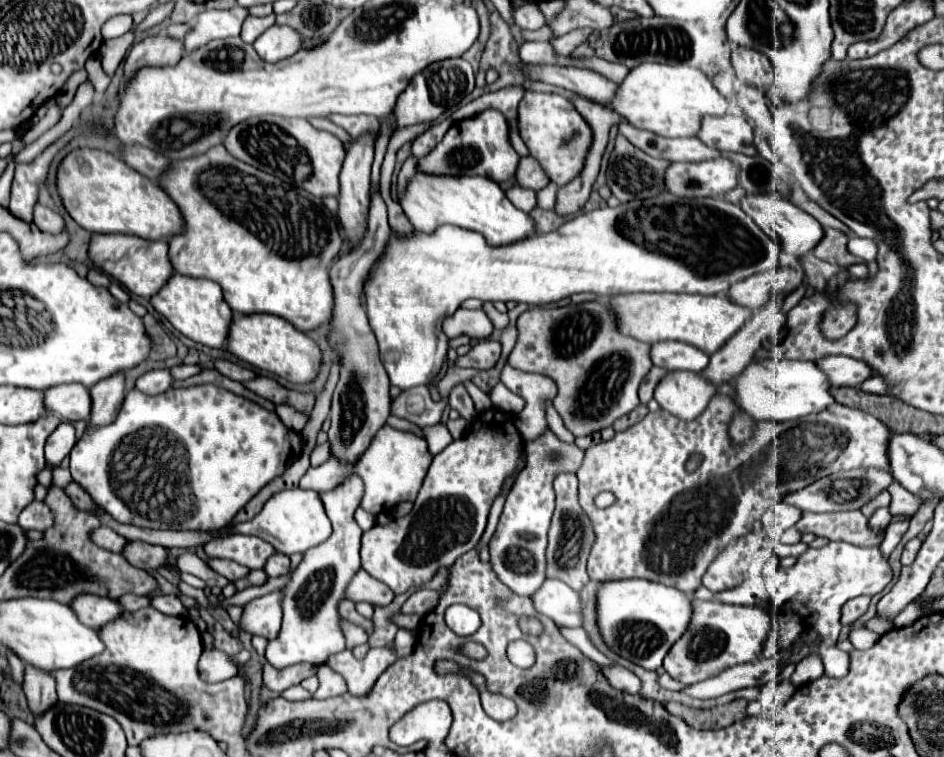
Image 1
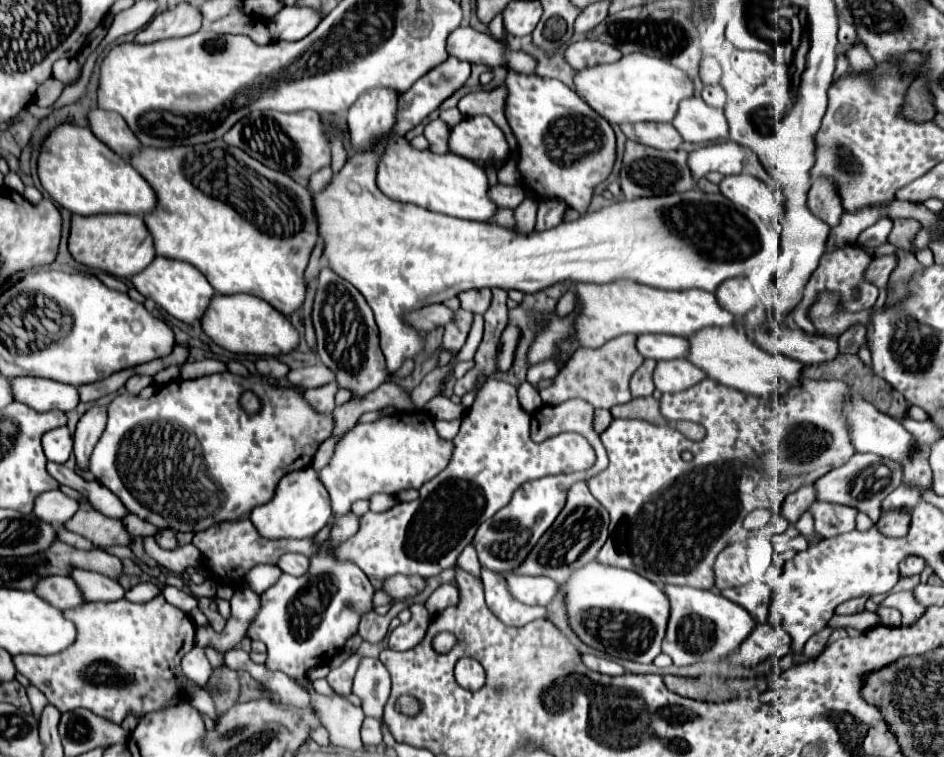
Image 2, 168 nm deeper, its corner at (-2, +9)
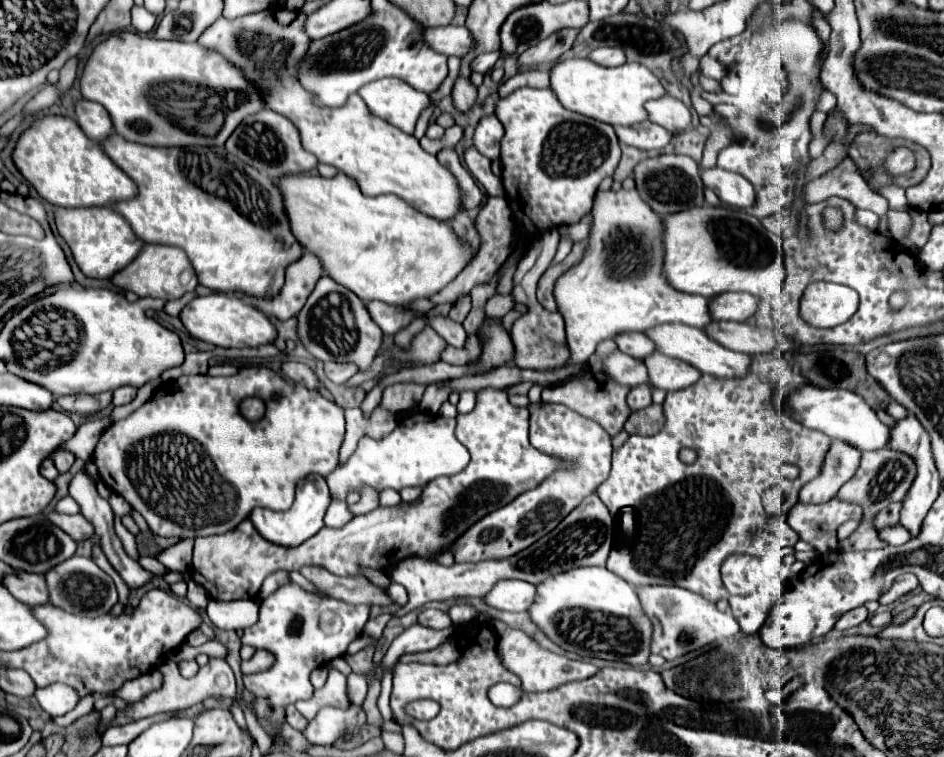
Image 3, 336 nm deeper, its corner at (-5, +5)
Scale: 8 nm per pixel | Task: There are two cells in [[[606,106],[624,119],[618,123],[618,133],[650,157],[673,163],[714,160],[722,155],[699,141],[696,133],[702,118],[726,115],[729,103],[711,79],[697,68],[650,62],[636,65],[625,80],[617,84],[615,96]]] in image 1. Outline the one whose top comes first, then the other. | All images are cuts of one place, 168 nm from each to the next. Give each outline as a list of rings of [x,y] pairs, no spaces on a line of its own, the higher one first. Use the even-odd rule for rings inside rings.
[[[650,62],[629,70],[625,80],[617,84],[615,96],[606,106],[631,126],[667,138],[694,137],[702,118],[723,116],[729,111],[725,97],[699,69],[687,64]]]
[[[626,121],[618,123],[618,133],[627,138],[631,144],[641,149],[650,157],[666,159],[673,162],[697,162],[714,160],[722,153],[699,141],[697,136],[685,138],[667,138],[651,133],[644,129],[637,129]]]

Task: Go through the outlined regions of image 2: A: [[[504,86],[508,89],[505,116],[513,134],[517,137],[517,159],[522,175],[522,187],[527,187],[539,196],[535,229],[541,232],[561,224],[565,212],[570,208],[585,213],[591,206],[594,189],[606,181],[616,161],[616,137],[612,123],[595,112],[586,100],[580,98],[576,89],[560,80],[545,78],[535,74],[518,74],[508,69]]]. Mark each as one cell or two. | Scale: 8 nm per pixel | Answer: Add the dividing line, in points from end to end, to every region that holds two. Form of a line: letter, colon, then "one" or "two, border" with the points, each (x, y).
A: two, border (540, 199), (550, 196), (559, 197), (570, 207)

